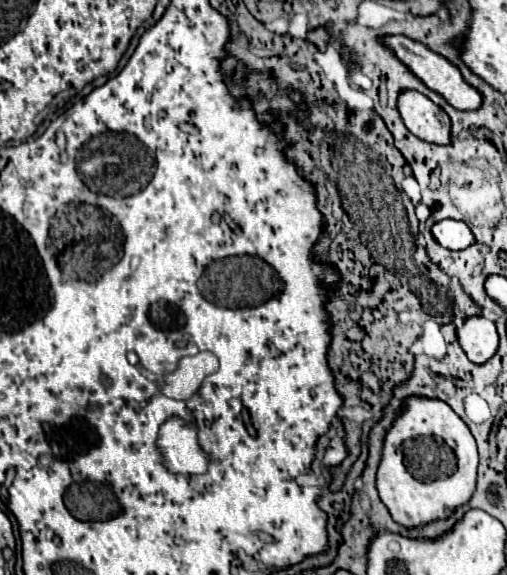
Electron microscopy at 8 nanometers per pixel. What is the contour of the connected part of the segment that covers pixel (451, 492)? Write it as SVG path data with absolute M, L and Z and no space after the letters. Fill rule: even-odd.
M408 396L384 436L376 488L392 518L412 528L414 524L422 526L430 520L446 518L454 508L466 504L476 488L476 468L476 442L466 422L438 398ZM404 440L416 440L418 444L412 446L412 452L406 452Z

